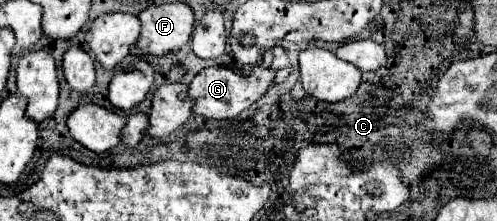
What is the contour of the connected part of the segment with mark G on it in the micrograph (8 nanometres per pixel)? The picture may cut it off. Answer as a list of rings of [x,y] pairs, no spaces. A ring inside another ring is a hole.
[[[219,65],[207,67],[199,71],[189,85],[189,97],[195,101],[193,113],[199,113],[207,119],[233,119],[241,111],[245,111],[251,103],[255,103],[259,97],[263,97],[273,79],[275,79],[275,73],[259,65],[247,73],[237,73],[229,67],[219,67]]]

